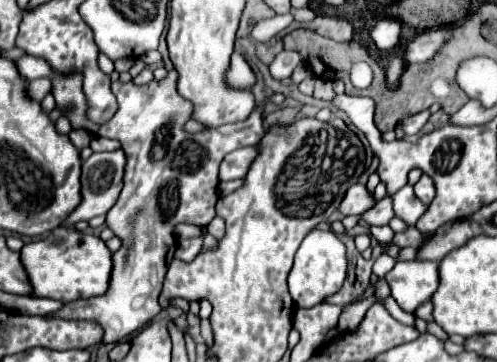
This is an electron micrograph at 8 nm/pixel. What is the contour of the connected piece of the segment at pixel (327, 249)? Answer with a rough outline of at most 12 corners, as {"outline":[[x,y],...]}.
{"outline":[[311,230],[289,274],[301,308],[321,304],[343,286],[343,242]]}

